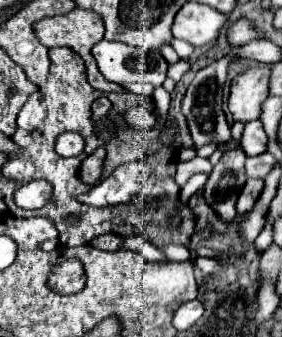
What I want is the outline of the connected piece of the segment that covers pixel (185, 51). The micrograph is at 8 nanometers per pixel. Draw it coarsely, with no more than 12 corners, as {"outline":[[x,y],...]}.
{"outline":[[172,38],[172,48],[182,60],[188,60],[194,46]]}

